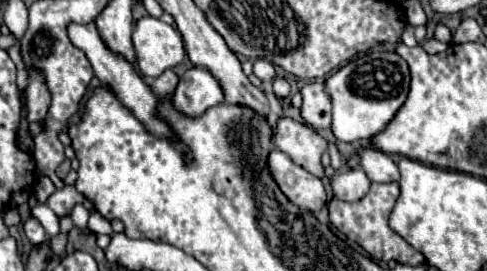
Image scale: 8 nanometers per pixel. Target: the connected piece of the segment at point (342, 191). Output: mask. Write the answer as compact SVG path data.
M349 169L349 171L341 171L331 179L331 187L335 197L343 199L343 201L359 201L361 197L367 195L371 181L365 175L363 169Z

